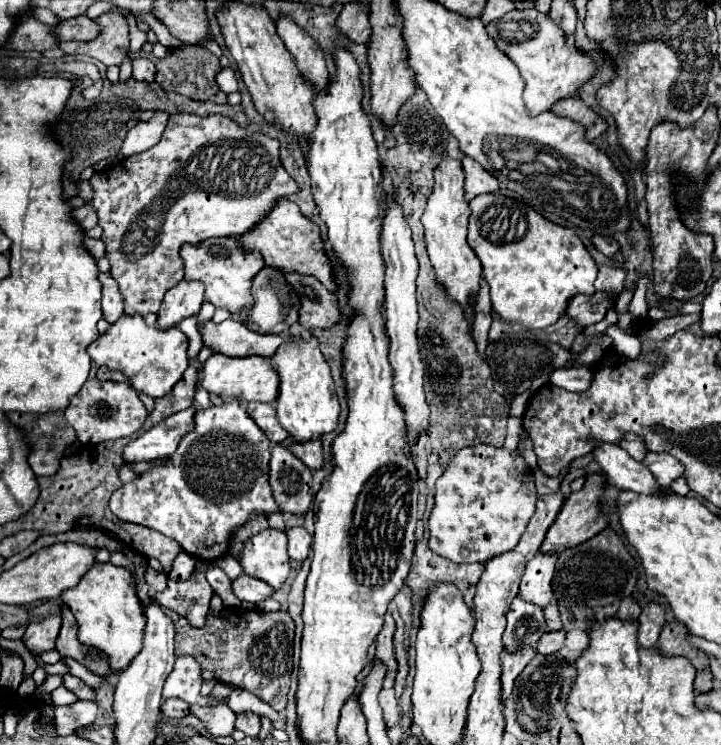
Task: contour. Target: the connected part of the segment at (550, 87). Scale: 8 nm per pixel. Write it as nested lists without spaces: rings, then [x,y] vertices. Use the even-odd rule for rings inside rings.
[[[511,10],[501,20],[487,24],[487,32],[495,40],[497,48],[509,60],[513,60],[515,66],[519,68],[521,78],[525,82],[523,100],[525,100],[527,112],[531,116],[537,116],[537,114],[549,110],[553,102],[557,102],[557,100],[561,100],[565,96],[575,96],[575,90],[587,78],[593,76],[595,66],[593,66],[591,58],[585,56],[585,54],[581,54],[573,44],[569,44],[565,40],[565,36],[563,36],[563,30],[557,24],[553,24],[549,20],[549,16],[543,16],[537,10]],[[507,22],[529,22],[535,28],[535,32],[533,32],[531,38],[513,44],[513,42],[505,40],[505,36],[503,36],[503,28],[507,30],[507,26],[505,26]]]

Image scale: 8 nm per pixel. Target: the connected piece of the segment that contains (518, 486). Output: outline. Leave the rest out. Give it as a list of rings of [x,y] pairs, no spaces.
[[[489,444],[461,448],[437,480],[429,546],[453,562],[487,562],[517,546],[535,512],[533,472],[519,452]]]

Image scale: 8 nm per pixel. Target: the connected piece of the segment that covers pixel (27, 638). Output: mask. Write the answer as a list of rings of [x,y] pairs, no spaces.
[[[45,616],[45,618],[33,620],[27,626],[25,636],[23,636],[27,650],[31,650],[33,654],[43,654],[43,652],[55,650],[59,628],[61,628],[61,618],[57,618],[57,616]]]

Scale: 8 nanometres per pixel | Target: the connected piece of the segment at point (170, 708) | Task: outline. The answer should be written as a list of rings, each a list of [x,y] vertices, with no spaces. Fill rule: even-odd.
[[[169,698],[161,706],[161,714],[167,716],[167,718],[183,718],[183,716],[189,714],[189,704],[181,702],[177,698]]]

